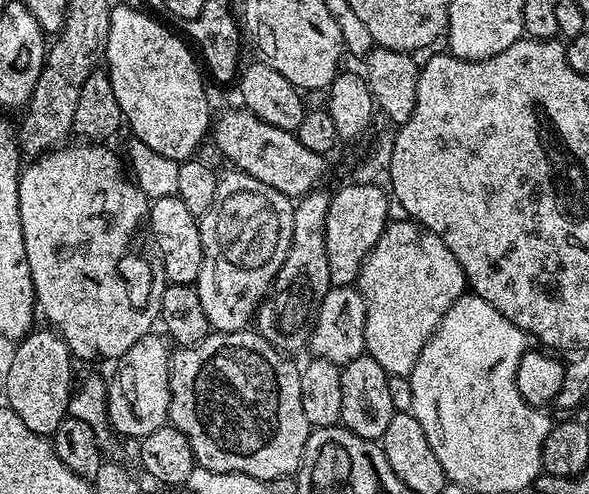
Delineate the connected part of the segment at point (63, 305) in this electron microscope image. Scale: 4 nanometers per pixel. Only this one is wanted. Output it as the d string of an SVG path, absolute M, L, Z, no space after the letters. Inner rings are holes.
M65 144L57 149L49 150L48 153L40 155L39 158L29 161L20 171L20 183L18 184L18 208L20 209L20 219L22 220L22 236L26 244L26 260L30 264L30 276L34 284L36 293L36 304L41 315L45 314L49 318L51 325L55 327L68 349L72 351L77 359L80 358L112 358L118 360L138 340L142 340L145 334L153 329L151 313L147 309L136 310L134 304L130 302L127 296L127 288L119 276L119 261L125 254L129 253L130 246L128 241L136 234L139 226L145 225L150 199L139 189L139 187L127 176L125 167L120 167L122 158L115 154L109 147L104 144L76 144L72 146Z

